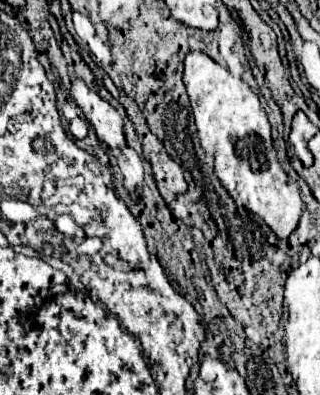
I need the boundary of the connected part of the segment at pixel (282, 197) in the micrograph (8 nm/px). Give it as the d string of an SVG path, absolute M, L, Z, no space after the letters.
M193 51L185 57L183 75L187 95L199 133L201 147L215 159L215 173L237 205L259 215L279 239L287 239L303 213L303 201L295 181L289 185L289 175L277 161L271 141L271 125L267 113L253 89L229 73L227 67L215 63L209 55Z

